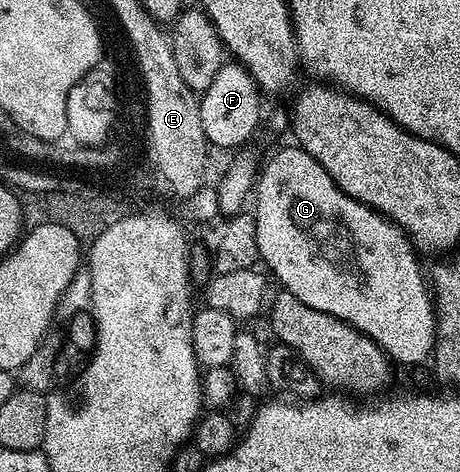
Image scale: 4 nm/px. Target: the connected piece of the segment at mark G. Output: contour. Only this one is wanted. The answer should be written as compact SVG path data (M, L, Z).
M298 147L277 150L268 159L267 166L258 170L254 199L259 256L262 264L271 268L270 276L275 276L286 292L297 295L297 299L308 307L349 323L373 339L394 362L419 365L426 357L428 360L432 356L435 348L435 303L432 294L423 293L422 283L415 281L416 254L410 240L395 222L379 215L369 215L366 205L340 191L325 167Z

